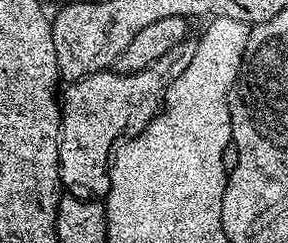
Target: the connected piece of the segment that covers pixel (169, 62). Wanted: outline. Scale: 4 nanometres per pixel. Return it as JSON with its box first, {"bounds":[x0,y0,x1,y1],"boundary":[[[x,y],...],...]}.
{"bounds":[60,37,197,197],"boundary":[[[189,37],[185,39],[184,42],[176,45],[174,49],[170,49],[170,53],[166,53],[166,57],[162,57],[158,61],[154,61],[144,71],[137,71],[135,73],[121,73],[115,69],[99,71],[93,75],[86,76],[85,79],[77,79],[69,82],[67,86],[63,88],[62,114],[60,116],[60,182],[69,192],[75,193],[81,197],[107,196],[107,193],[110,190],[110,173],[108,172],[108,168],[110,166],[110,160],[114,154],[114,148],[117,146],[118,140],[121,137],[127,135],[134,136],[137,135],[139,131],[144,131],[146,129],[146,125],[150,125],[152,118],[160,114],[160,109],[164,105],[164,94],[168,92],[168,87],[174,80],[176,80],[178,77],[182,77],[182,69],[189,67],[190,60],[194,58],[194,53],[196,52],[196,44],[197,40],[195,38]]]}

